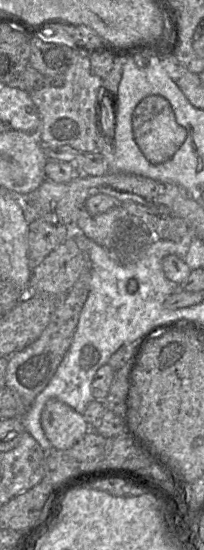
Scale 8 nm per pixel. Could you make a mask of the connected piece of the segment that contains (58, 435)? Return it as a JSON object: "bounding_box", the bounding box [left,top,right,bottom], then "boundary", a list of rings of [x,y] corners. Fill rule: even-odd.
{"bounding_box":[41,398,90,450],"boundary":[[[57,398],[46,402],[41,426],[52,447],[58,450],[69,450],[90,430],[83,414]]]}

